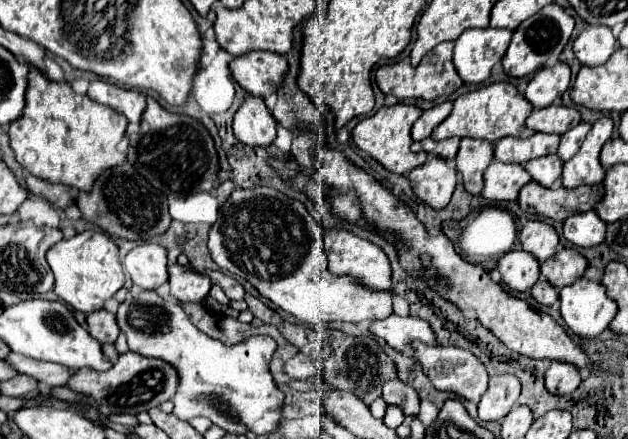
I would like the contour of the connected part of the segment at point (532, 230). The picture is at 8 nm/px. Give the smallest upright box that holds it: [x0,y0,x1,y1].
[519,221,559,263]

